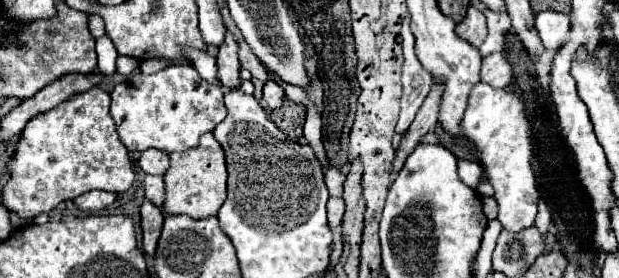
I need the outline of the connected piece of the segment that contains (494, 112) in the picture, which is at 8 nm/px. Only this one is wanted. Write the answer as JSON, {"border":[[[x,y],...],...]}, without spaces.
{"border":[[[483,82],[475,84],[475,88],[471,88],[469,92],[467,110],[461,120],[461,134],[475,146],[477,160],[487,180],[495,188],[495,200],[499,204],[497,220],[503,224],[503,228],[509,232],[519,232],[533,226],[537,216],[539,192],[531,168],[533,150],[529,122],[519,96],[501,88],[489,88]]]}

